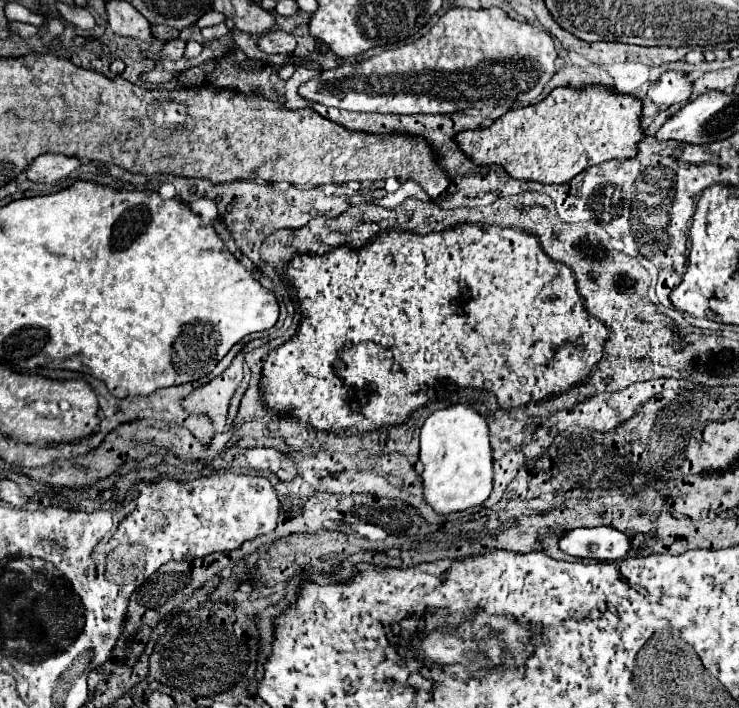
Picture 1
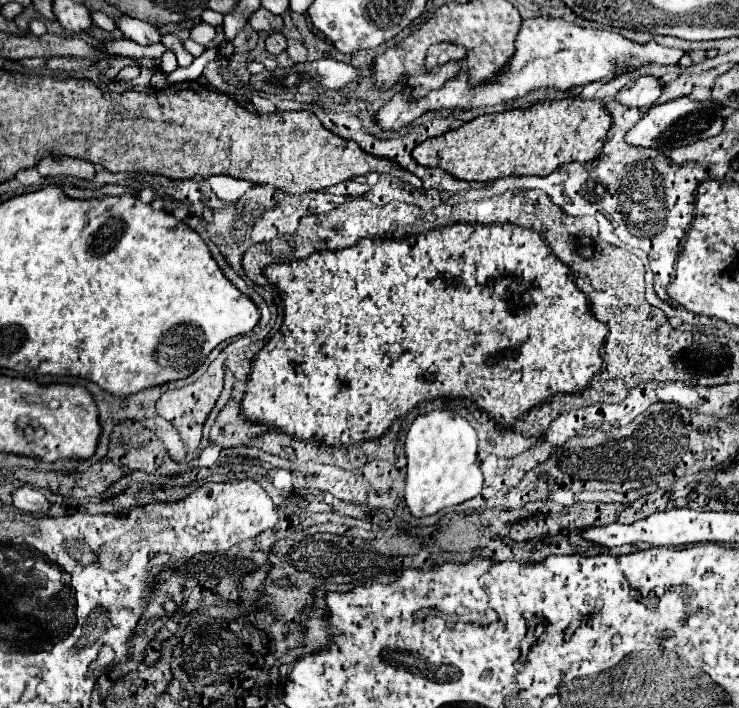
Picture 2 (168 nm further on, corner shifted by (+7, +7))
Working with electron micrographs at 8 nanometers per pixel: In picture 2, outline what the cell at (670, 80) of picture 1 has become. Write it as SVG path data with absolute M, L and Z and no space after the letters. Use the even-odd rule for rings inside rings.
M639 76L615 94L615 100L627 108L653 106L661 96L661 82L653 76Z

